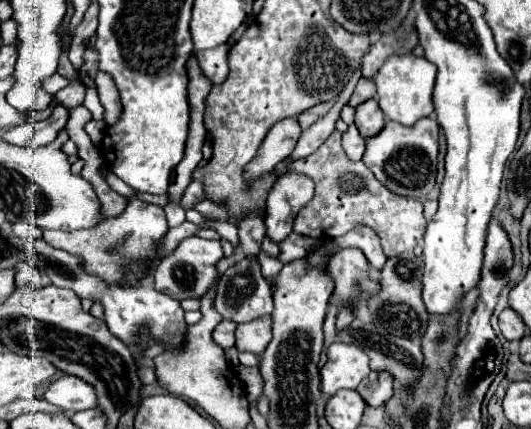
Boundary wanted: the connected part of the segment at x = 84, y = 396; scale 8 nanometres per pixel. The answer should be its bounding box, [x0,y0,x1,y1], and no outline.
[45,375,97,413]

